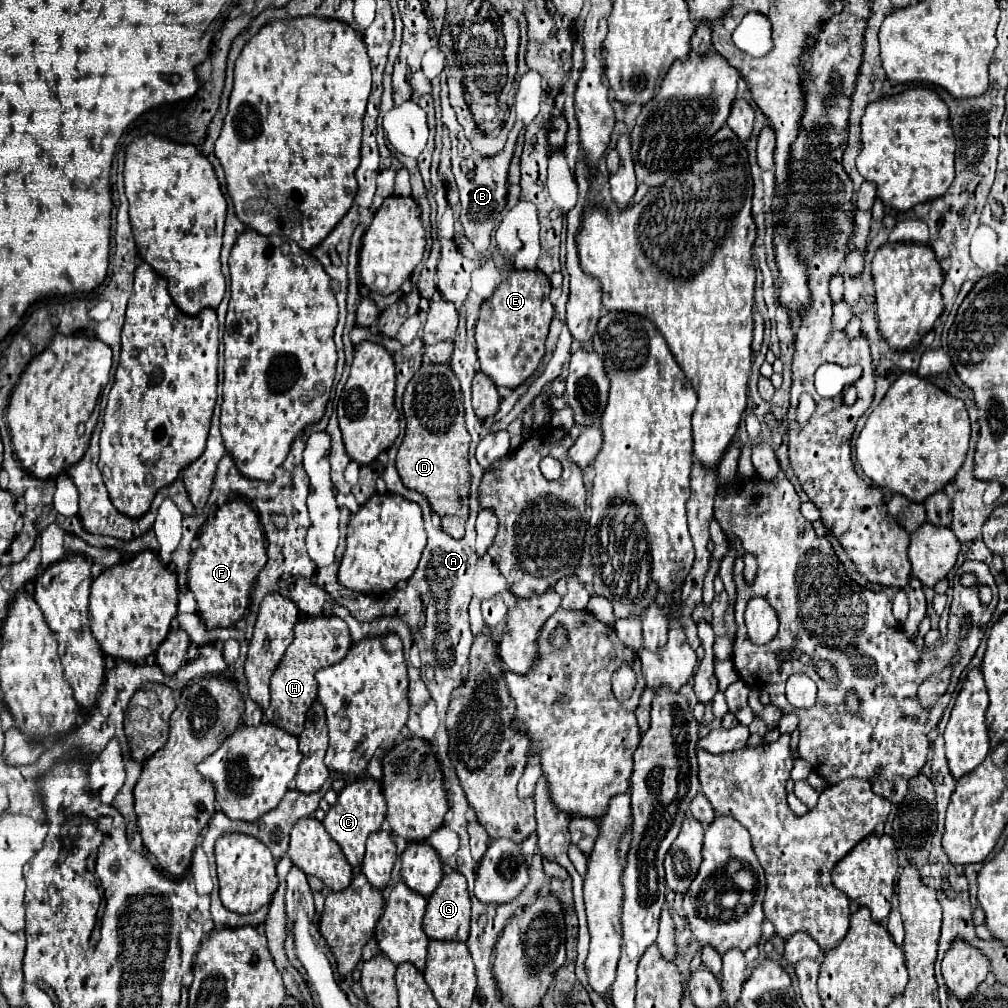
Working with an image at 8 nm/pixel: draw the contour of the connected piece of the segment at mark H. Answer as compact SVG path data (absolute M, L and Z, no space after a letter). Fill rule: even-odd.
M317 615L317 617L301 617L295 625L295 639L285 651L281 663L277 665L273 679L271 679L271 705L265 711L267 721L279 725L281 729L299 735L301 727L305 725L307 711L311 703L317 699L317 681L315 673L329 665L339 663L349 647L351 647L349 627L341 617L335 615Z

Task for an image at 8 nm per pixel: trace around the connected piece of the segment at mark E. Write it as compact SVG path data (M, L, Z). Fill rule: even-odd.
M509 271L505 281L495 289L491 299L481 305L475 325L477 357L481 371L495 383L509 389L519 387L533 375L543 353L553 305L549 301L551 283L541 271Z

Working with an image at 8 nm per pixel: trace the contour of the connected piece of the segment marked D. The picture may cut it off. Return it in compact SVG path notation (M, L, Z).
M423 363L407 383L407 389L403 393L403 411L407 429L395 459L401 481L409 489L423 493L429 499L431 509L441 515L441 527L455 539L461 539L465 535L465 523L469 515L469 433L463 421L459 379L451 371L451 367L445 363Z

